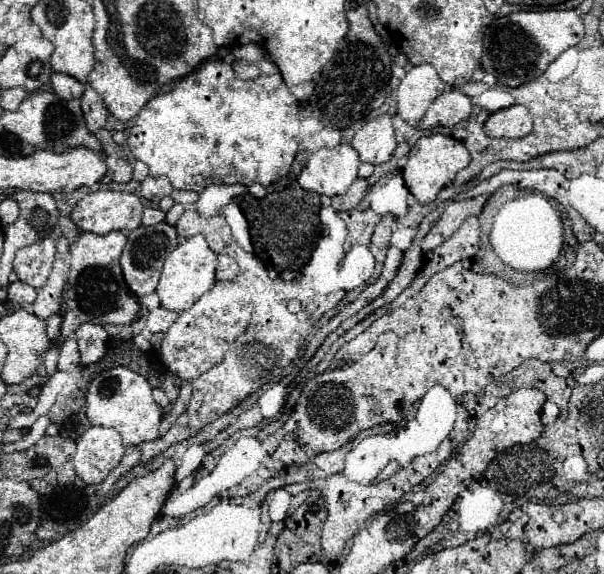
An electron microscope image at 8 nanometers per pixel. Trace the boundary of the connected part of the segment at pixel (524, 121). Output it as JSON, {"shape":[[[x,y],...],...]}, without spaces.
{"shape":[[[515,103],[493,113],[485,123],[485,131],[491,137],[525,137],[533,131],[533,115],[525,105]]]}

